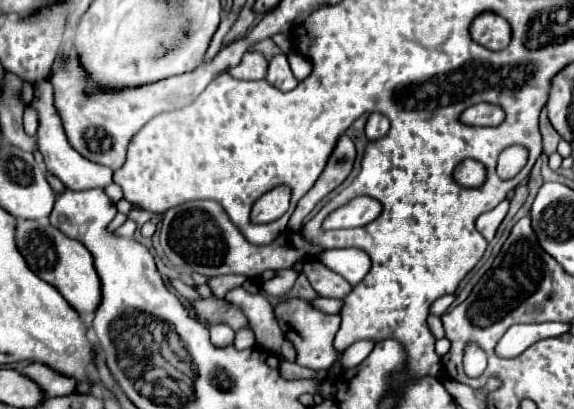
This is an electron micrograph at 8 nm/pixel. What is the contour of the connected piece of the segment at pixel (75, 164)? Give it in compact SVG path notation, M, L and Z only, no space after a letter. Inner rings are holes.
M41 81L37 85L33 85L33 101L29 103L37 113L39 113L39 131L37 131L37 145L43 153L43 159L45 159L45 165L47 165L47 171L57 175L63 185L67 185L69 189L75 189L75 191L83 191L83 189L93 189L93 187L107 187L113 183L113 171L105 165L99 165L99 163L93 163L85 157L81 157L73 147L71 143L67 141L67 135L63 131L63 125L61 125L61 119L59 119L59 113L53 105L53 85L49 81Z

